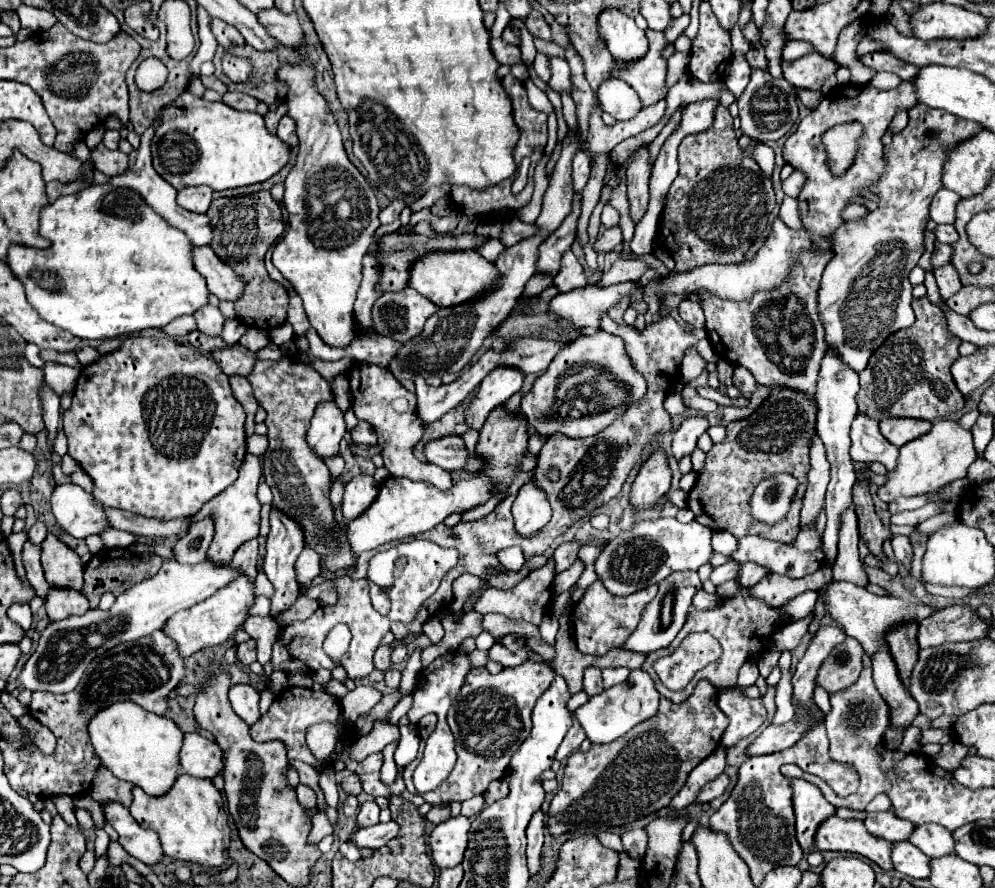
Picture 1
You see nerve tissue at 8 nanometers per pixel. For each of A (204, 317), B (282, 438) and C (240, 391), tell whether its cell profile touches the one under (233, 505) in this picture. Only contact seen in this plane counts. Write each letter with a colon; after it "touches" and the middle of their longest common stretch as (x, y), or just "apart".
A: apart
B: touches (261, 469)
C: apart

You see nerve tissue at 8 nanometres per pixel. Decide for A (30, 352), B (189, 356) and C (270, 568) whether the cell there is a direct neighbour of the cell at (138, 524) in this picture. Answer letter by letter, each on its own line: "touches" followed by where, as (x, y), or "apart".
A: apart
B: touches (138, 513)
C: apart

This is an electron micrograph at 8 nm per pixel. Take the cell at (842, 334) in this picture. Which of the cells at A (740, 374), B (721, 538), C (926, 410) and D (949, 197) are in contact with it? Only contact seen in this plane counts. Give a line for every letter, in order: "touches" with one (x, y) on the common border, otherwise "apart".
A: apart
B: apart
C: touches (887, 338)
D: touches (931, 200)

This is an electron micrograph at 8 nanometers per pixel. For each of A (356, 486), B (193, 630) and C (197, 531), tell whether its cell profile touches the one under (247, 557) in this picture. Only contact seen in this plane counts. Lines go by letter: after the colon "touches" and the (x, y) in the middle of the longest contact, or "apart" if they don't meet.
A: apart
B: touches (248, 577)
C: apart

